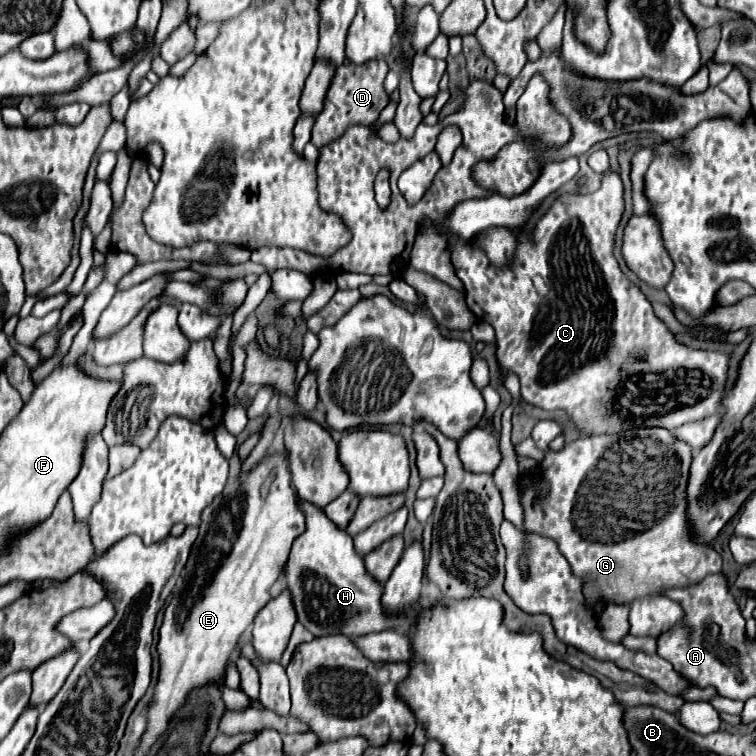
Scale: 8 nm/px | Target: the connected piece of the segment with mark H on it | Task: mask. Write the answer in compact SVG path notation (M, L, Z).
M297 498L301 512L305 512L305 532L295 538L291 546L291 554L287 566L283 568L283 576L287 588L291 592L291 600L297 612L299 622L313 634L313 636L327 636L327 634L345 634L345 636L359 636L369 632L381 630L409 630L411 622L415 620L421 608L431 608L427 596L421 596L419 602L401 616L387 616L381 610L381 584L367 576L363 566L363 558L353 552L353 538L331 524L321 508L311 502Z

